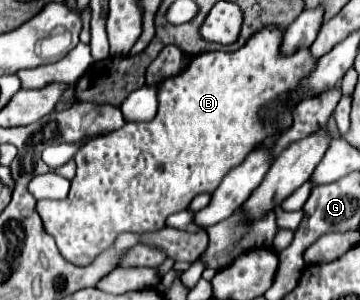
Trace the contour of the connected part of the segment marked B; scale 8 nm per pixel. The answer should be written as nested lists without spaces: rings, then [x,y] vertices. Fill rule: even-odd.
[[[268,24],[262,28],[262,32],[250,36],[250,40],[236,52],[216,50],[198,54],[182,74],[164,80],[158,92],[158,114],[150,122],[124,124],[122,128],[90,140],[80,148],[80,152],[74,156],[76,176],[70,182],[72,186],[68,198],[40,200],[36,206],[44,222],[44,230],[54,236],[60,254],[68,262],[88,266],[100,252],[110,248],[120,232],[154,232],[164,228],[166,218],[186,210],[196,194],[214,192],[222,178],[232,168],[242,164],[246,154],[252,152],[256,144],[276,132],[292,128],[290,108],[276,112],[270,120],[266,120],[262,114],[268,104],[284,102],[290,94],[294,94],[294,90],[300,88],[298,84],[312,72],[316,58],[312,58],[308,48],[296,54],[282,54],[282,36],[284,28]]]

